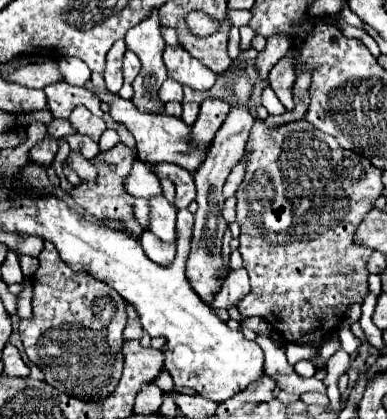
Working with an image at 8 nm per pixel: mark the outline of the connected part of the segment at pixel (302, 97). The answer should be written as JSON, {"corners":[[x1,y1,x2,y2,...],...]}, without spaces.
{"corners":[[302,71,298,79,294,81,292,95,294,95,294,109,286,111,282,115,270,115,266,119,268,127,280,127,290,121,300,121,306,117,308,105,310,105,310,83,312,83,312,71]]}

